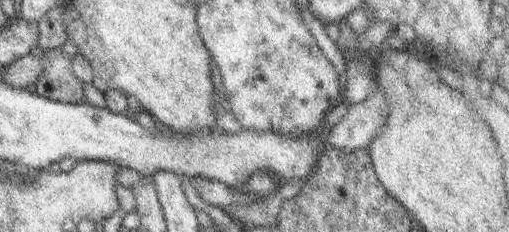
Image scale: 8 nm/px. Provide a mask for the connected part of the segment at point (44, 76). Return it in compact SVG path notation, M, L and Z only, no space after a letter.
M65 48L43 50L41 70L36 78L34 93L62 103L85 103L82 82L72 74L71 55Z

